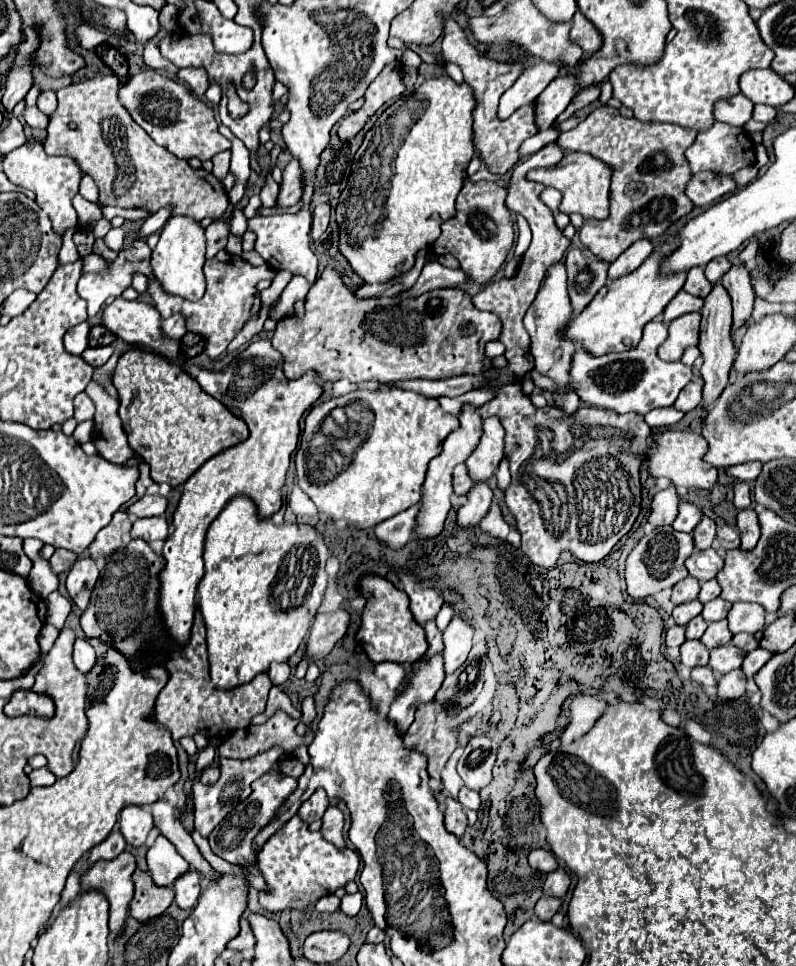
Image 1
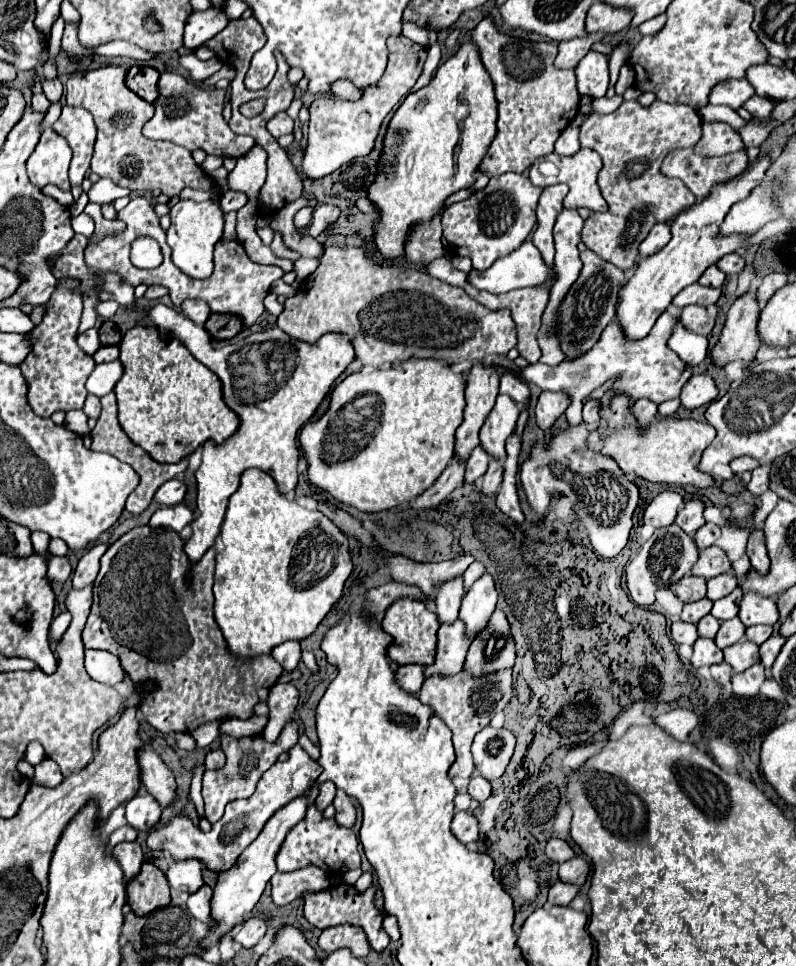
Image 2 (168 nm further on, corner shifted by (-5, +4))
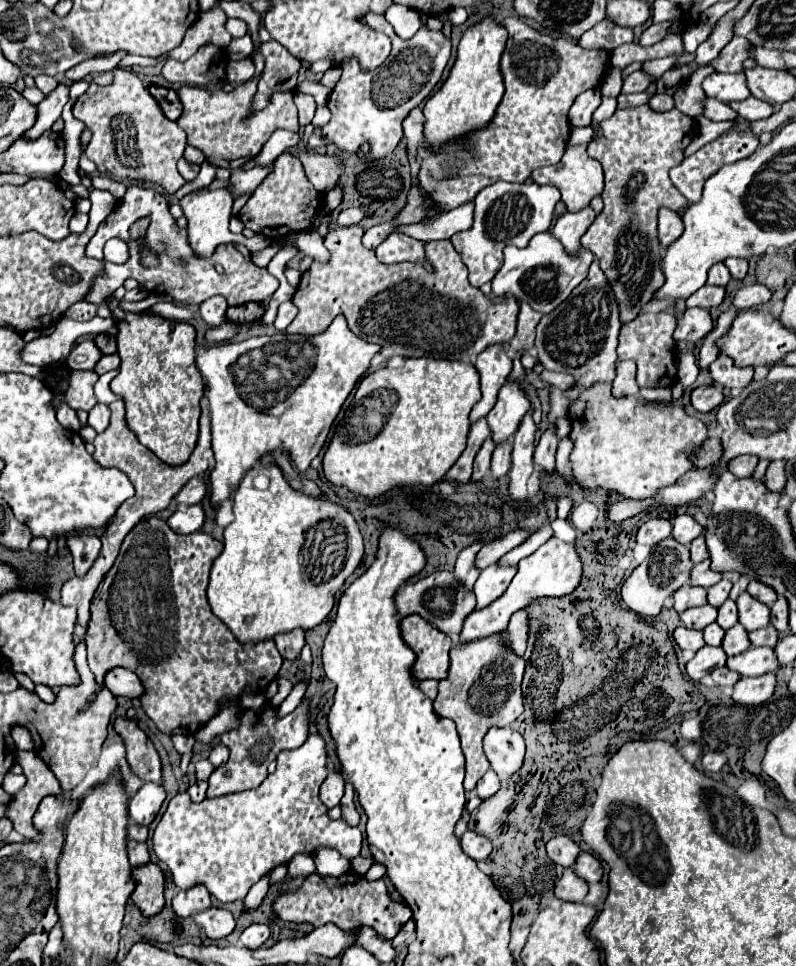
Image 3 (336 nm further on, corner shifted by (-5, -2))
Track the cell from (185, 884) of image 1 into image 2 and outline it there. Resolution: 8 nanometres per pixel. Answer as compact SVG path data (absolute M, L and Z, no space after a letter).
M210 886L200 888L200 892L196 892L196 894L192 894L188 898L188 910L190 910L190 914L196 920L204 922L206 926L214 926L216 924L216 920L210 914L210 902L212 902L212 888Z

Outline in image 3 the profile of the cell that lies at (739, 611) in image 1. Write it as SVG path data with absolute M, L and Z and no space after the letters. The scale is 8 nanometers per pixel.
M748 592L740 594L738 600L738 612L740 612L740 624L752 632L756 628L766 628L770 624L770 608L756 598L752 598Z

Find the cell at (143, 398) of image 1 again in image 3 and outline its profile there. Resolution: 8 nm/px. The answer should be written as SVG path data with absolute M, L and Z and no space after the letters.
M112 300L108 306L118 322L118 356L122 358L122 364L118 368L118 376L112 380L110 388L114 394L118 394L126 404L126 424L136 434L136 438L152 450L164 464L176 466L184 464L198 438L198 420L200 420L200 400L204 398L206 384L196 368L196 332L190 324L176 322L176 320L164 320L154 314L130 314L122 312L118 308L118 302Z

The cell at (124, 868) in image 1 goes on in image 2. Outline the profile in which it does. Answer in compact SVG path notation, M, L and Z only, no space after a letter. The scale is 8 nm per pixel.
M120 842L118 846L112 848L112 854L120 862L126 880L130 880L132 876L136 876L136 872L140 872L140 866L144 862L144 852L138 842Z

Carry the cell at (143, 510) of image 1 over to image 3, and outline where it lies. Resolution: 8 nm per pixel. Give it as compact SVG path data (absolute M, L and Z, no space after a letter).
M192 478L190 482L184 484L184 488L176 494L176 502L180 506L188 506L188 504L198 504L206 494L206 484L200 478Z

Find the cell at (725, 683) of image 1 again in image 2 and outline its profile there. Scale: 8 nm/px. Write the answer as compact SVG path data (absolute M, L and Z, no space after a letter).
M754 664L752 668L748 668L742 674L734 674L732 676L732 690L738 696L756 696L760 686L764 684L766 676L764 676L764 666L762 664Z

